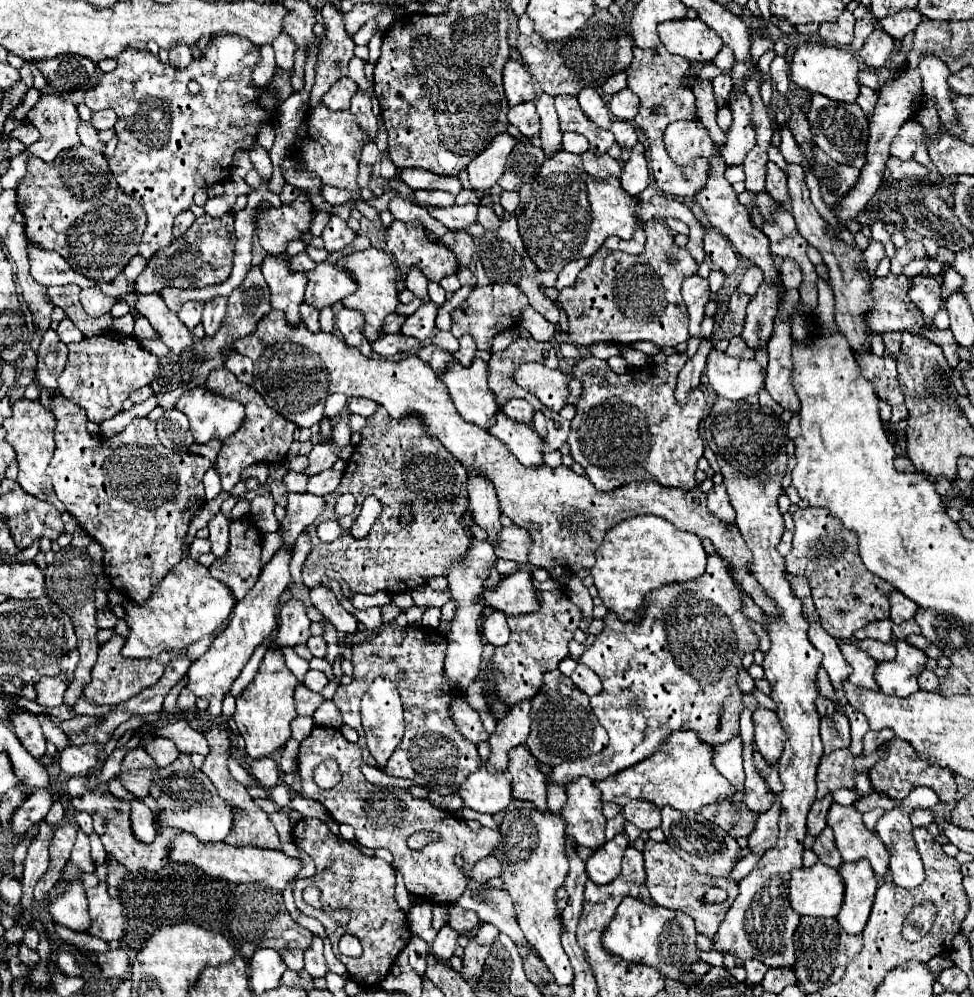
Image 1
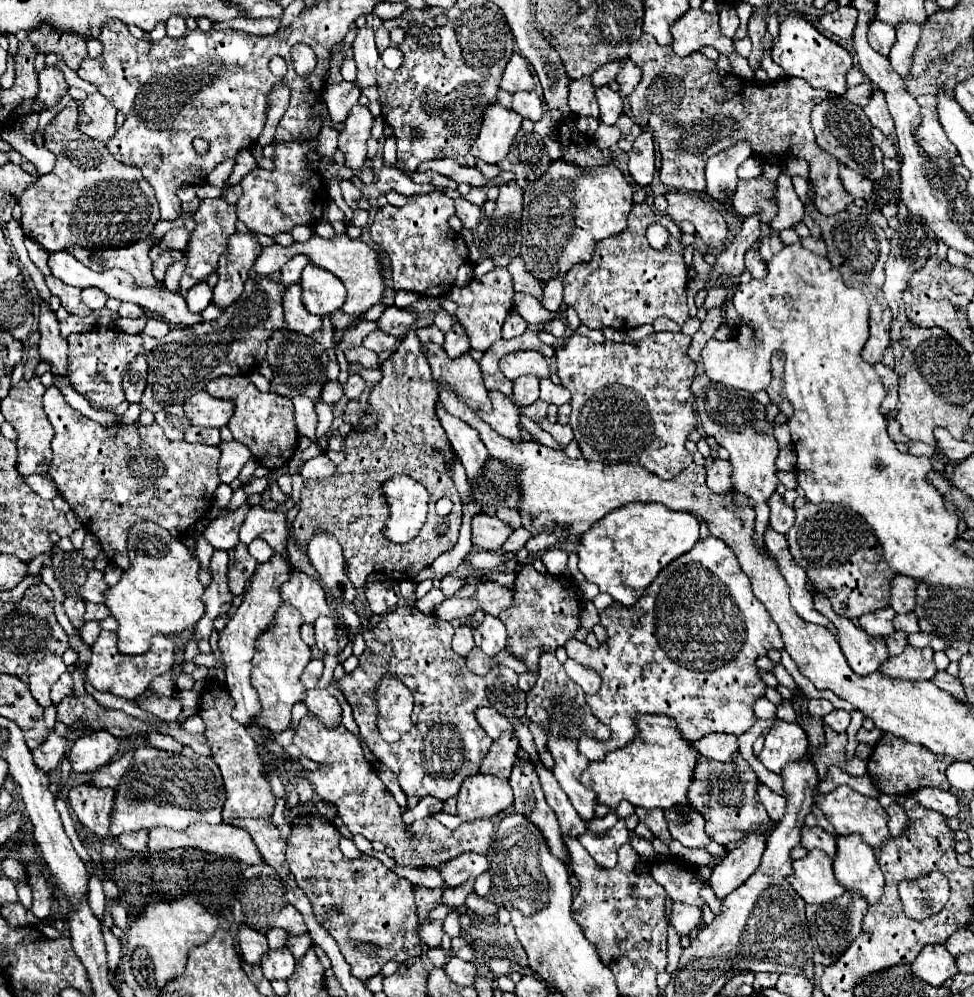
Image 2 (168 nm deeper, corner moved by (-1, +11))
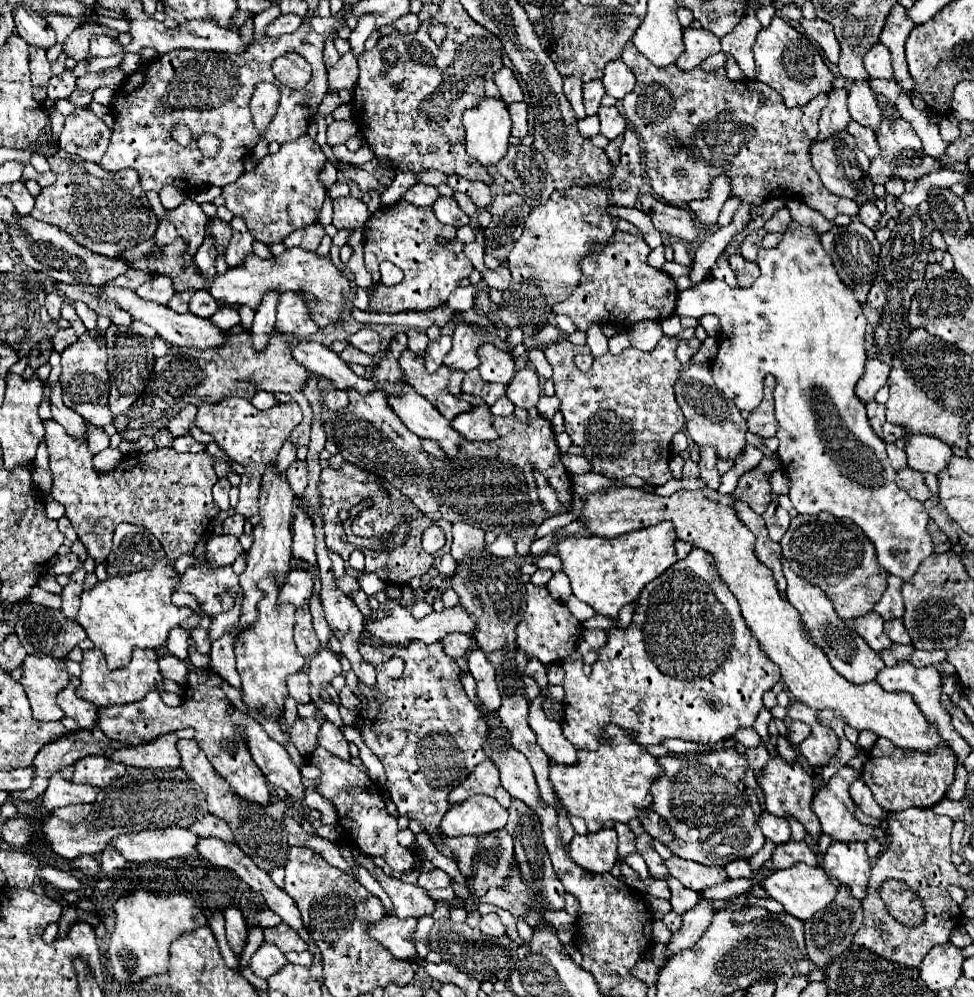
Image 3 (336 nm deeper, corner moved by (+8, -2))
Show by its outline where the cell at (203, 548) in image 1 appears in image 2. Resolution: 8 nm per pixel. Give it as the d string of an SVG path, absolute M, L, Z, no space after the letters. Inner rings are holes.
M249 504L237 508L233 514L215 518L203 532L203 538L213 546L221 550L231 550L239 544L239 526L243 524L243 518L249 510Z

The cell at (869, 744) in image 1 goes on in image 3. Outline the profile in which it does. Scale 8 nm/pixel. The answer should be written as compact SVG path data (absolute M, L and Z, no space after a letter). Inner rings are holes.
M842 767L828 785L820 787L812 799L812 811L818 815L822 831L834 841L868 841L876 839L874 829L862 825L854 817L854 801L848 787L860 773L852 767Z

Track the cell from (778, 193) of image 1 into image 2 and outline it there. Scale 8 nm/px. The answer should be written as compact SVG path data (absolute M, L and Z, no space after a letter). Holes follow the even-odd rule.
M779 174L777 178L777 200L779 200L779 212L771 220L771 228L781 232L785 228L793 228L797 222L803 220L803 202L799 200L797 192L793 190L791 176Z

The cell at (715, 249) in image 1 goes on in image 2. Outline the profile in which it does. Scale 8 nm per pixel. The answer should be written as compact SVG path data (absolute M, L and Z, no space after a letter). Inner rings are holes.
M665 192L665 198L669 202L667 214L673 222L689 220L695 224L697 234L709 248L717 252L725 248L729 240L729 228L723 214L713 204L685 192Z

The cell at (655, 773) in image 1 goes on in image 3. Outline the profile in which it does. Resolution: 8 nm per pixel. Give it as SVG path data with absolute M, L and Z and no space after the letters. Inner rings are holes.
M618 725L604 727L606 743L598 747L598 751L582 751L578 749L578 763L566 767L564 763L554 763L550 759L550 783L554 787L556 797L568 811L568 815L576 815L586 821L588 831L598 831L608 819L628 823L638 815L638 809L646 811L652 805L650 785L656 777L662 775L662 767L656 757L644 751L642 745L630 739L626 731Z

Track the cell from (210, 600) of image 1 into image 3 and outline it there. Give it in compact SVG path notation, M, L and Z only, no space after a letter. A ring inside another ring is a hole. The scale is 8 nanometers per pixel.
M122 523L114 531L112 551L106 559L108 577L82 593L78 621L88 639L106 657L110 669L120 669L130 663L132 649L158 649L166 645L170 629L178 627L192 615L190 607L176 607L170 597L180 575L166 561L158 539L140 525Z

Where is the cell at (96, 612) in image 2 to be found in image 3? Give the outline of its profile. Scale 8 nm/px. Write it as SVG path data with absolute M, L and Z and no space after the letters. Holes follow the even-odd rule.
M28 603L18 611L14 633L20 639L22 647L28 651L28 655L38 655L38 657L46 657L46 655L66 657L82 639L86 639L86 631L76 621L64 619L60 609L50 609L36 603Z

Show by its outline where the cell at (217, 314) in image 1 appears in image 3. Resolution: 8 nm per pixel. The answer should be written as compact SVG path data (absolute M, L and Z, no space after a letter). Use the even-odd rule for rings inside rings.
M234 215L230 225L232 225L234 231L232 231L232 239L226 247L226 263L228 263L228 267L236 267L236 265L242 263L244 255L252 253L252 241L254 239L252 239L252 235L250 235L242 217Z

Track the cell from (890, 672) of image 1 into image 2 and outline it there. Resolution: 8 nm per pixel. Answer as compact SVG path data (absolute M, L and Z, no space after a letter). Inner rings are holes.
M907 646L903 654L887 658L879 672L883 676L889 676L893 680L905 680L905 682L917 682L917 680L931 680L935 676L935 664L933 664L933 650L931 648L915 648Z

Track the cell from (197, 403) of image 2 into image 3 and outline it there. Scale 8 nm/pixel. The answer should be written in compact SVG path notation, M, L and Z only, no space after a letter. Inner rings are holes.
M186 405L176 417L172 417L166 425L166 429L170 431L172 437L180 437L180 435L188 435L190 433L190 425L196 419L196 407L194 405Z

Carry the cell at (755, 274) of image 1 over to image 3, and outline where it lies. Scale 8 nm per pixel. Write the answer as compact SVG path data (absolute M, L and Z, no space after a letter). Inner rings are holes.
M730 255L730 267L736 273L740 287L750 287L750 283L760 275L760 269L756 263L742 259L742 255Z

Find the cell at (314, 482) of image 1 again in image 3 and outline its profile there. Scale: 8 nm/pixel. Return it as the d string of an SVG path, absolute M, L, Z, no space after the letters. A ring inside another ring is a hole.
M294 461L288 471L286 471L286 477L288 477L288 483L292 485L294 493L300 497L308 485L308 465L306 461Z

